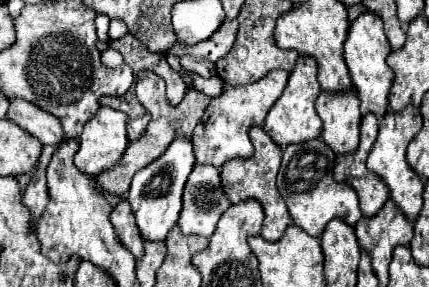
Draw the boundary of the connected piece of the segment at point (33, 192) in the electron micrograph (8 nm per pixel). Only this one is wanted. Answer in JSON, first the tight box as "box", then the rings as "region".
{"box":[23,146,57,222],"region":[[[45,146],[41,152],[41,160],[37,164],[37,170],[33,174],[31,184],[27,186],[27,190],[23,192],[23,204],[29,208],[33,222],[39,222],[39,218],[43,216],[47,202],[49,202],[49,194],[47,194],[47,180],[45,180],[45,168],[53,156],[53,152],[57,150],[57,146]]]}

